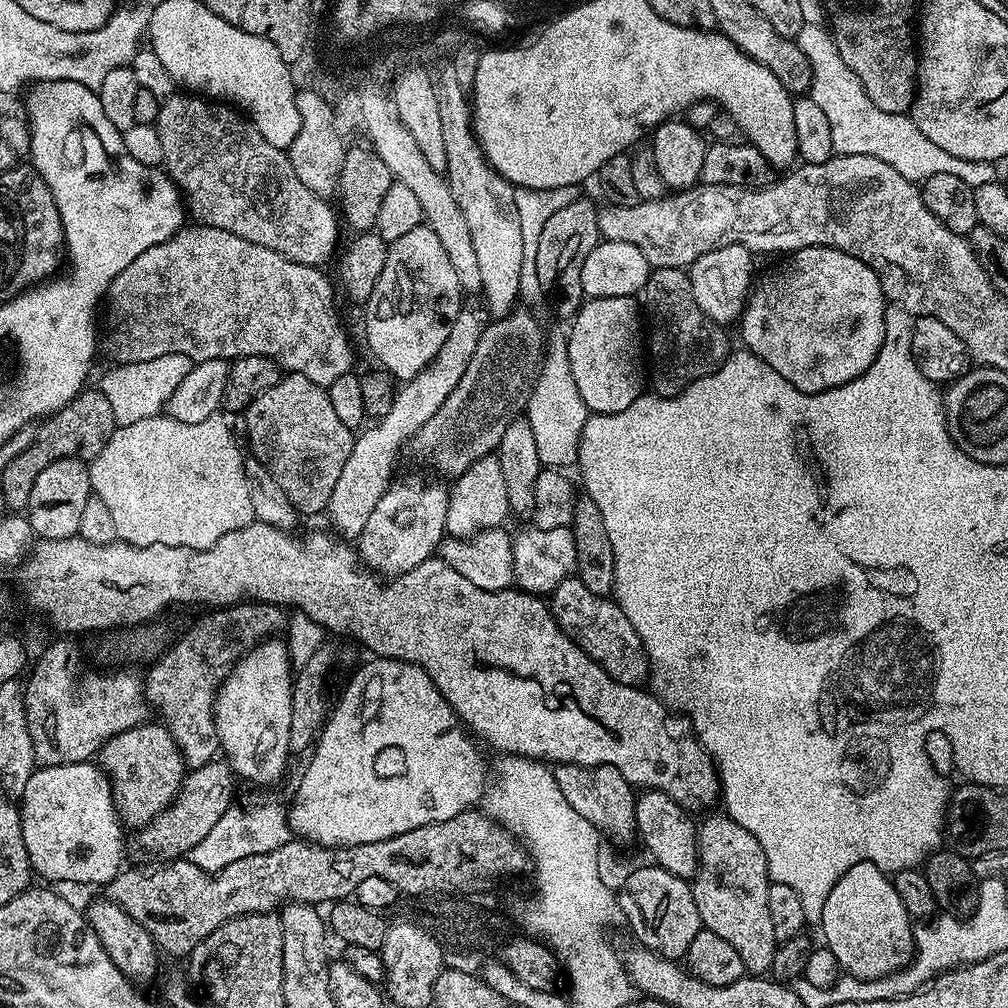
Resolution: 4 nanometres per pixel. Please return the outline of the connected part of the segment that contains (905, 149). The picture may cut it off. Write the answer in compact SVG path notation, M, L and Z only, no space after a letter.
M804 23L796 37L797 44L807 60L811 62L812 87L810 95L814 102L825 111L830 121L830 130L834 139L833 151L837 155L866 154L878 158L893 166L902 178L915 184L924 183L936 174L951 174L970 185L974 190L978 186L993 184L997 181L996 164L988 160L968 160L963 156L954 156L935 145L934 141L918 129L911 115L902 112L881 110L875 106L861 79L850 70L838 52L836 39L831 31L821 23Z

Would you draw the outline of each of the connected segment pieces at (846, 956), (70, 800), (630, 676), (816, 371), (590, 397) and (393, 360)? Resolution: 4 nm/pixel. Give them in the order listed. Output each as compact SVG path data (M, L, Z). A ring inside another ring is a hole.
M870 862L850 866L838 878L818 925L824 931L823 943L833 952L839 967L860 982L877 980L901 972L916 950L914 921L909 916L889 873Z
M95 763L37 767L26 782L18 807L22 842L37 877L107 886L120 875L125 829L112 804L111 783Z
M569 578L561 582L550 594L550 607L557 626L611 680L640 686L649 679L648 657L644 655L644 647L640 645L640 639L634 626L630 626L630 618L626 618L626 614L622 614L615 599L590 594L590 590L586 590L586 586L582 586L580 580Z
M799 248L785 260L788 261L781 266L780 273L776 277L768 276L761 284L759 281L758 287L751 293L744 307L744 314L738 321L740 336L744 339L743 347L758 358L762 358L770 366L774 366L774 370L778 370L778 374L782 374L782 378L786 378L786 382L793 384L800 392L825 392L843 384L851 385L853 380L860 379L860 375L872 365L884 341L886 297L884 287L880 285L880 280L876 277L876 271L863 264L858 258L854 258L837 248Z
M619 296L618 298L588 298L581 304L575 316L571 317L572 332L567 333L568 353L570 354L570 370L574 370L574 383L578 385L578 394L582 394L582 402L586 402L589 413L597 416L609 416L626 410L626 406L634 404L645 391L644 364L646 368L646 340L642 335L642 305L636 296Z
M421 226L391 241L386 254L386 266L382 266L382 274L378 274L378 286L374 286L374 294L370 294L362 308L364 336L368 339L369 350L380 359L379 367L391 372L400 382L414 378L434 359L449 337L450 328L462 309L460 299L462 293L458 278L454 275L454 266L450 266L450 257L446 255L442 242L438 242L438 234L434 234L434 230Z

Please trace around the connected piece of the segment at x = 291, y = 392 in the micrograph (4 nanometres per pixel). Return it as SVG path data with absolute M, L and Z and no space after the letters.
M284 374L270 390L254 398L242 419L248 427L251 455L268 468L299 515L304 518L319 512L321 515L341 477L354 439L353 429L339 420L327 391L305 376Z

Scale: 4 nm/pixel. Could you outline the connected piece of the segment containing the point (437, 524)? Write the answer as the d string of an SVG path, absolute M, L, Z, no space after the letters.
M397 482L393 483L385 490L381 498L379 498L377 505L374 506L374 510L372 510L370 513L370 518L368 518L366 521L366 526L364 526L362 529L362 532L358 539L358 546L360 546L360 548L358 547L359 559L363 561L363 563L365 560L365 562L369 564L369 566L367 565L367 567L371 569L373 573L379 574L381 577L384 578L395 578L401 576L402 574L406 574L410 570L414 570L414 566L418 566L422 562L433 559L434 553L437 551L437 549L439 549L441 540L445 539L446 536L446 518L448 517L448 493L449 489L447 487L439 488L439 486L436 484L397 484Z

